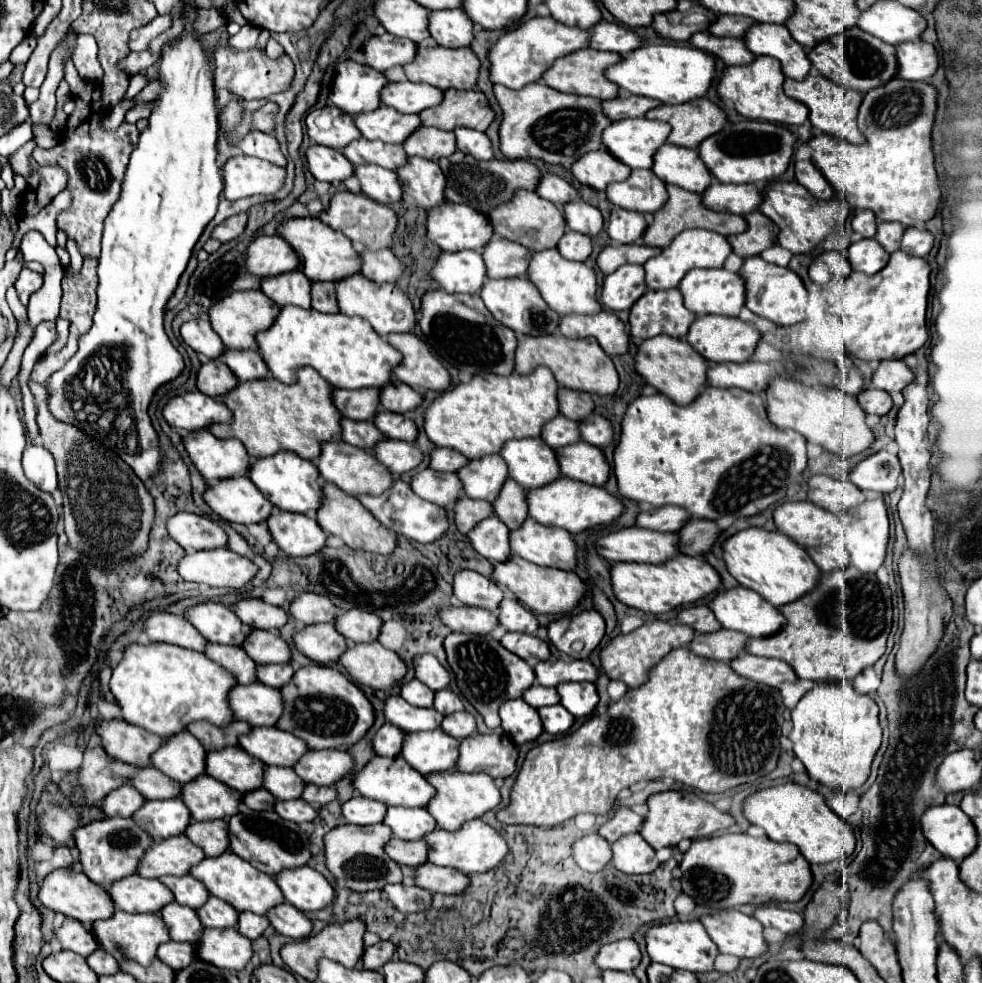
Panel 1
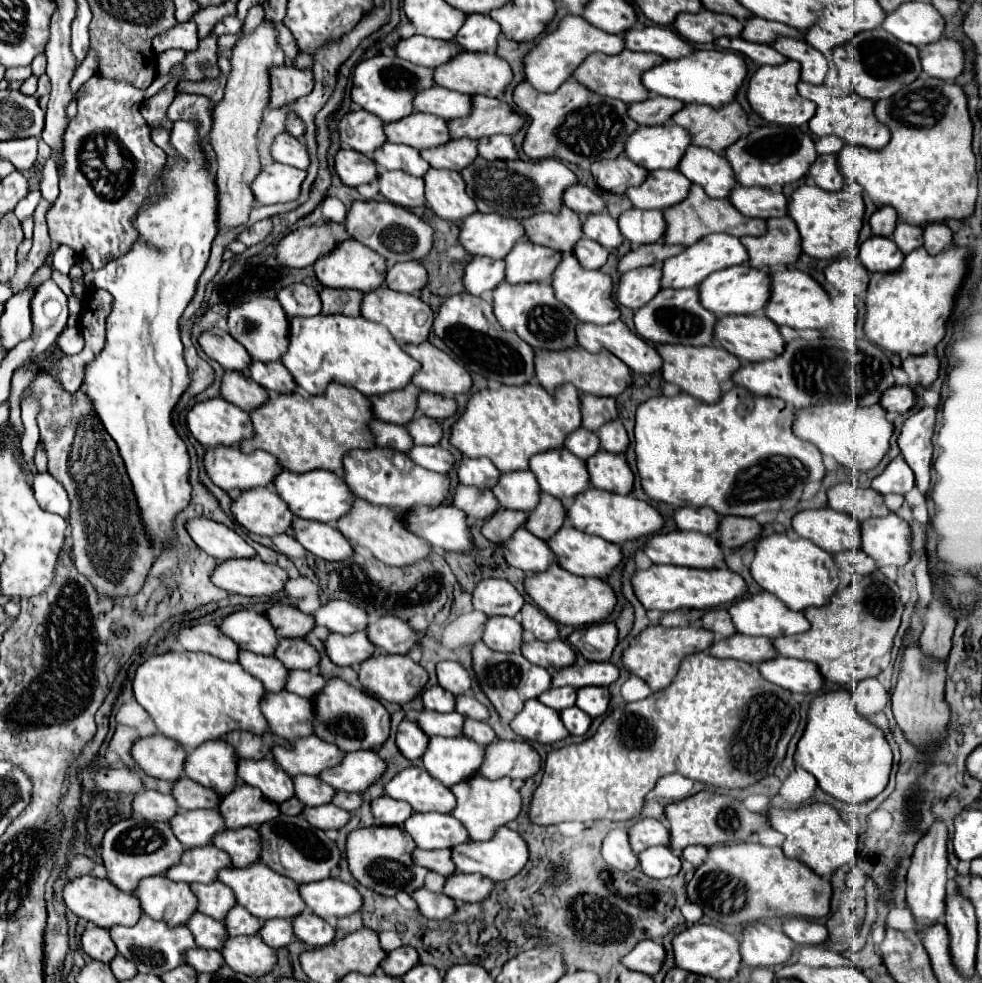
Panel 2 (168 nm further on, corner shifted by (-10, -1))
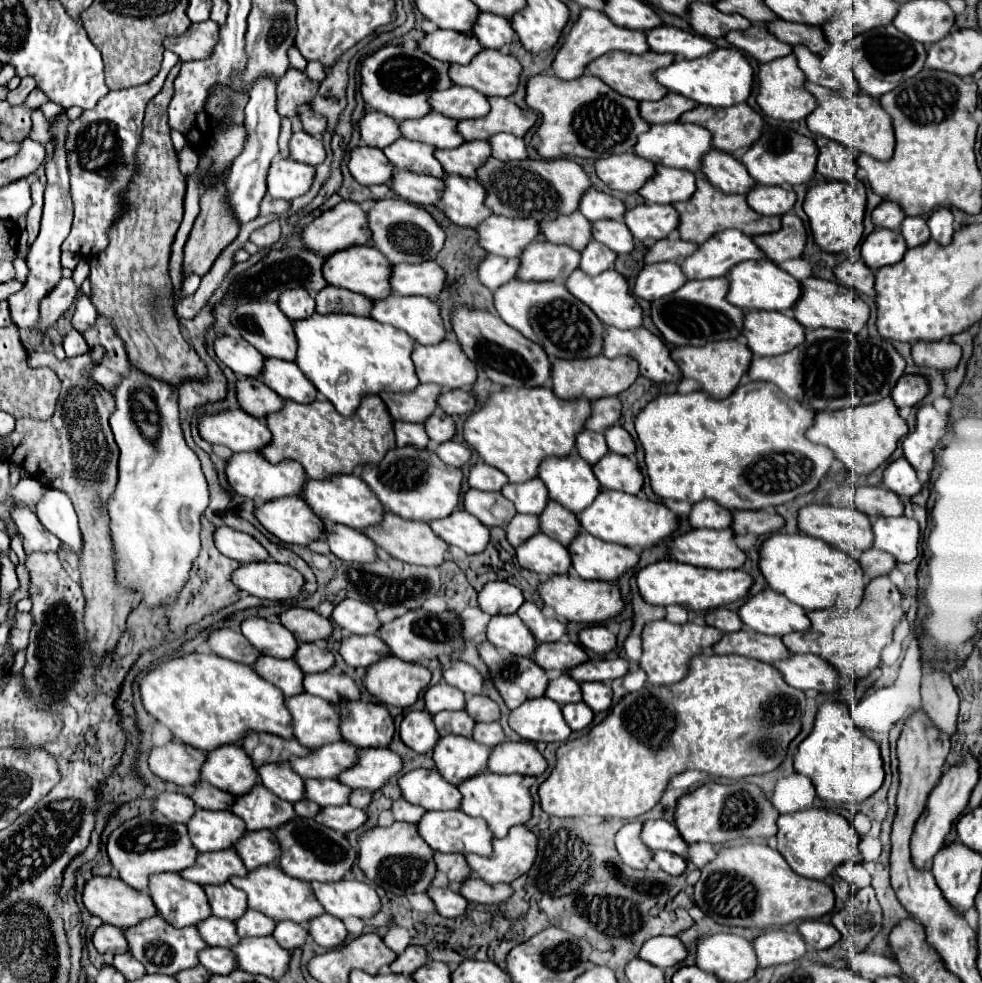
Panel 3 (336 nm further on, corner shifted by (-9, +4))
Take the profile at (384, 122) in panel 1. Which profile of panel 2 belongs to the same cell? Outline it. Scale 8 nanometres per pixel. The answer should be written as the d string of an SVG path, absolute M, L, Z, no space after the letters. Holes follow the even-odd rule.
M414 113L400 121L388 123L384 129L390 143L404 143L414 149L440 147L450 141L448 123L442 117L428 113Z

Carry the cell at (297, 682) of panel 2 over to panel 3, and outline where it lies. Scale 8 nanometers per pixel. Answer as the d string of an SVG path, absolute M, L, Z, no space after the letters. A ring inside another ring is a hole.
M335 672L305 674L303 688L309 694L319 696L331 704L337 704L341 698L347 698L347 700L361 698L361 692L351 678L345 674L335 674Z

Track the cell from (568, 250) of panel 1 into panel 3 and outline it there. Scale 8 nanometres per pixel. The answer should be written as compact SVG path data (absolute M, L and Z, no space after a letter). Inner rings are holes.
M589 240L589 244L581 250L581 262L579 268L587 274L597 274L609 268L609 264L615 262L615 252L611 252L607 246L599 244L597 240Z

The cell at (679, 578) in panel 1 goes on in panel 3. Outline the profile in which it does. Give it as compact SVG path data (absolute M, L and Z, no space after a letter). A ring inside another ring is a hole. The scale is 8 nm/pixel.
M661 560L653 562L637 572L637 586L645 602L653 606L671 606L679 604L693 610L717 608L739 598L745 598L753 580L745 570L707 570L695 568L677 560Z

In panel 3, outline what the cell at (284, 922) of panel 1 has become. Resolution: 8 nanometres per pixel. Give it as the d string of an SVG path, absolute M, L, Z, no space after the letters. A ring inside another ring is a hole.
M321 914L309 920L307 932L323 948L337 948L347 938L347 930L343 922L331 914Z

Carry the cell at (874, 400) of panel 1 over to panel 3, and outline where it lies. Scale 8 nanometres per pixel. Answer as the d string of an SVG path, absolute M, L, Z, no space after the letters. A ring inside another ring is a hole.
M903 374L895 388L891 390L891 398L897 404L897 408L905 408L905 406L915 406L919 404L925 396L927 396L927 380L923 376L915 376L915 374Z

